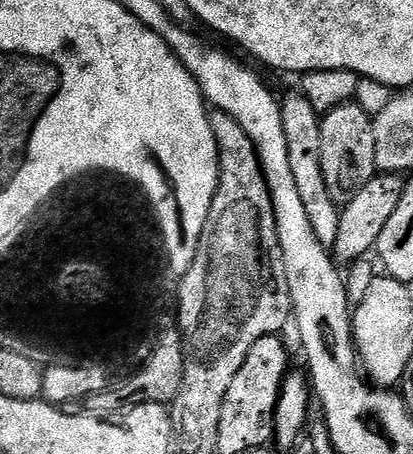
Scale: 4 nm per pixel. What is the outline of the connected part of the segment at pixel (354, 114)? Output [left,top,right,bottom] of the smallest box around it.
[321,101,378,207]

